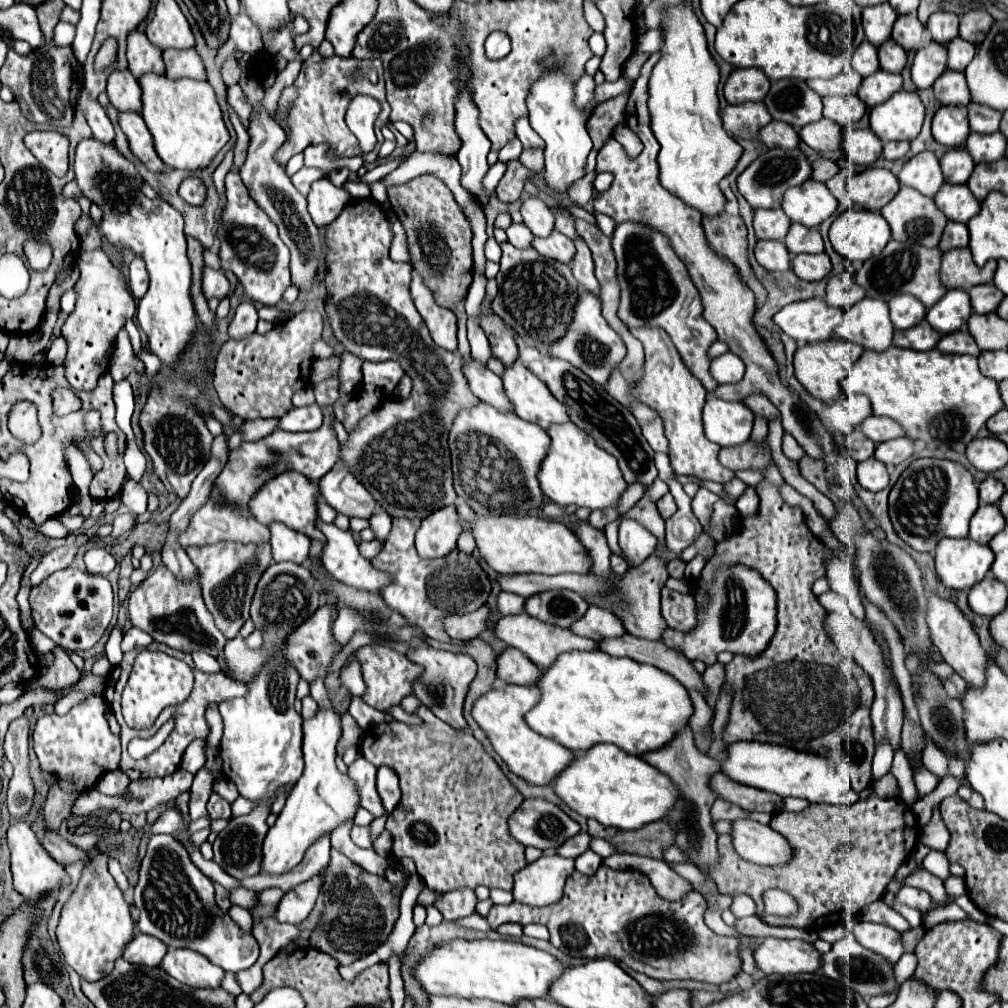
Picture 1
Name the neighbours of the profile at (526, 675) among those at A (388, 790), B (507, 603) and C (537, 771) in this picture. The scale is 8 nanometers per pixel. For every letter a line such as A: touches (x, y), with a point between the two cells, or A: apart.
A: apart
B: apart
C: touches (519, 684)

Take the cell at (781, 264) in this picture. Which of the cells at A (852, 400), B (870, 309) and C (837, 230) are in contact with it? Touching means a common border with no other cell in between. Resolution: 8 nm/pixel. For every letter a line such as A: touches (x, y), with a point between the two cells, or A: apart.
A: apart
B: apart
C: apart

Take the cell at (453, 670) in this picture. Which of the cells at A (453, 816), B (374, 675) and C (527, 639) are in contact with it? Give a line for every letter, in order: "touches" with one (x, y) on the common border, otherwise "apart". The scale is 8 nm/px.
A: touches (443, 720)
B: touches (420, 667)
C: apart

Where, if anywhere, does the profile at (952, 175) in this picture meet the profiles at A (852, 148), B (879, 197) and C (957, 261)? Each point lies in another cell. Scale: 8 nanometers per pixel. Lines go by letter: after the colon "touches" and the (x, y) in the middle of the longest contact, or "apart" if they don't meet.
A: apart
B: apart
C: apart

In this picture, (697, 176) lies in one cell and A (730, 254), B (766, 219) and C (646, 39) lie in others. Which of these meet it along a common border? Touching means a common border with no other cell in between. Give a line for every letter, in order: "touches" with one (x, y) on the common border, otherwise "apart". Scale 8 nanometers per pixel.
A: touches (714, 216)
B: apart
C: touches (662, 38)

